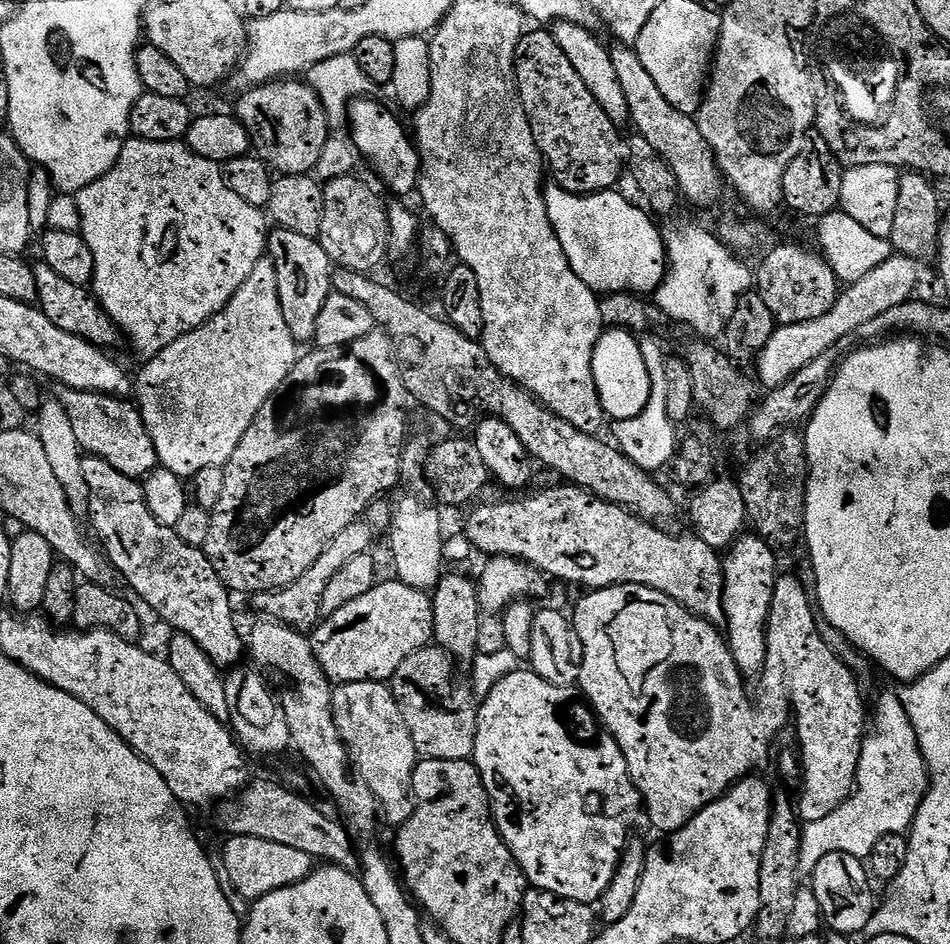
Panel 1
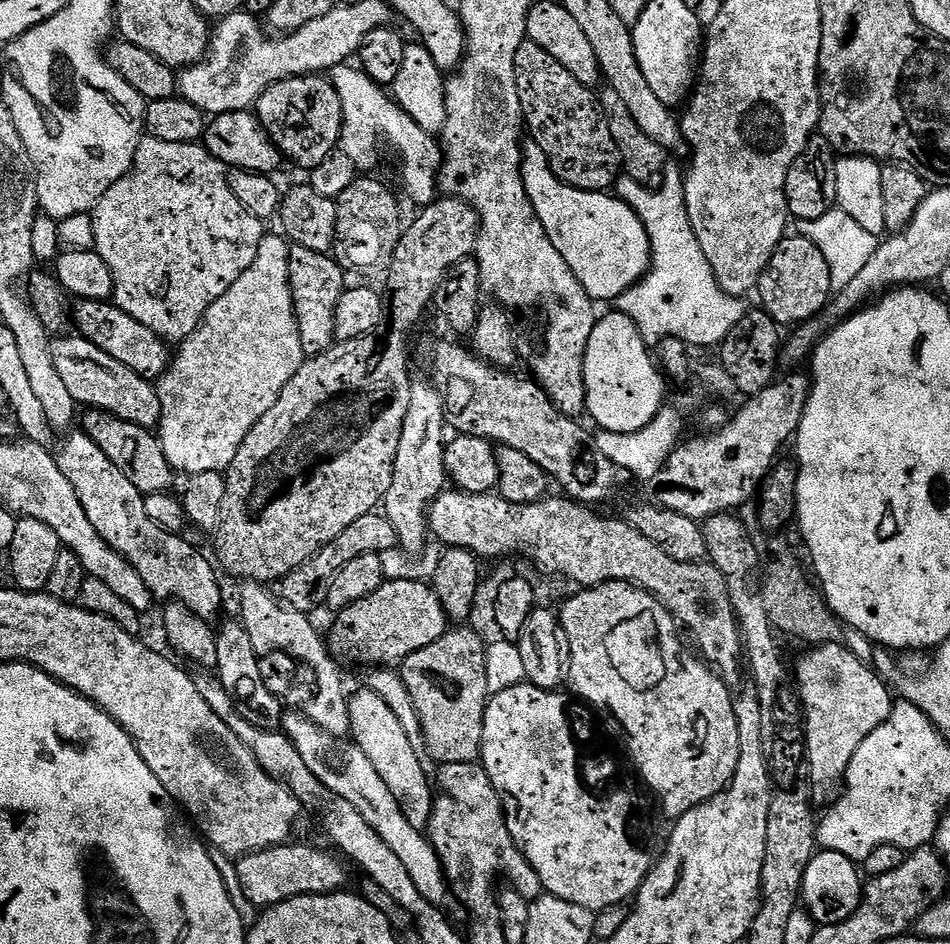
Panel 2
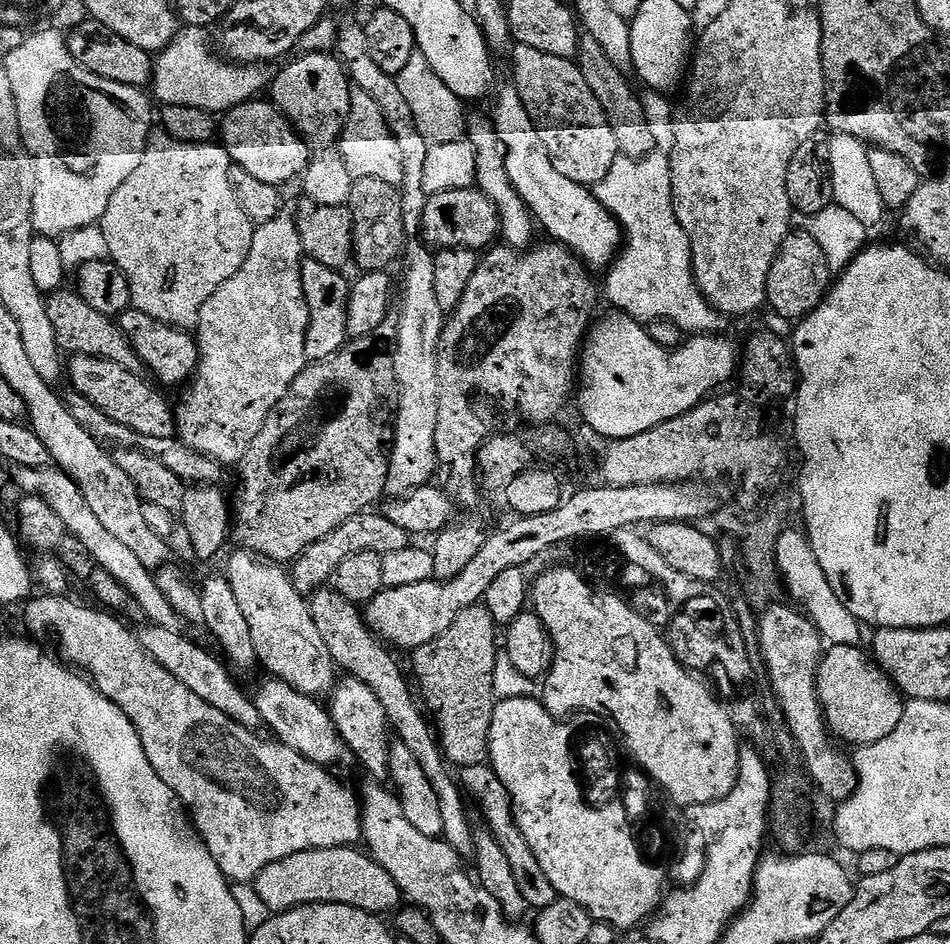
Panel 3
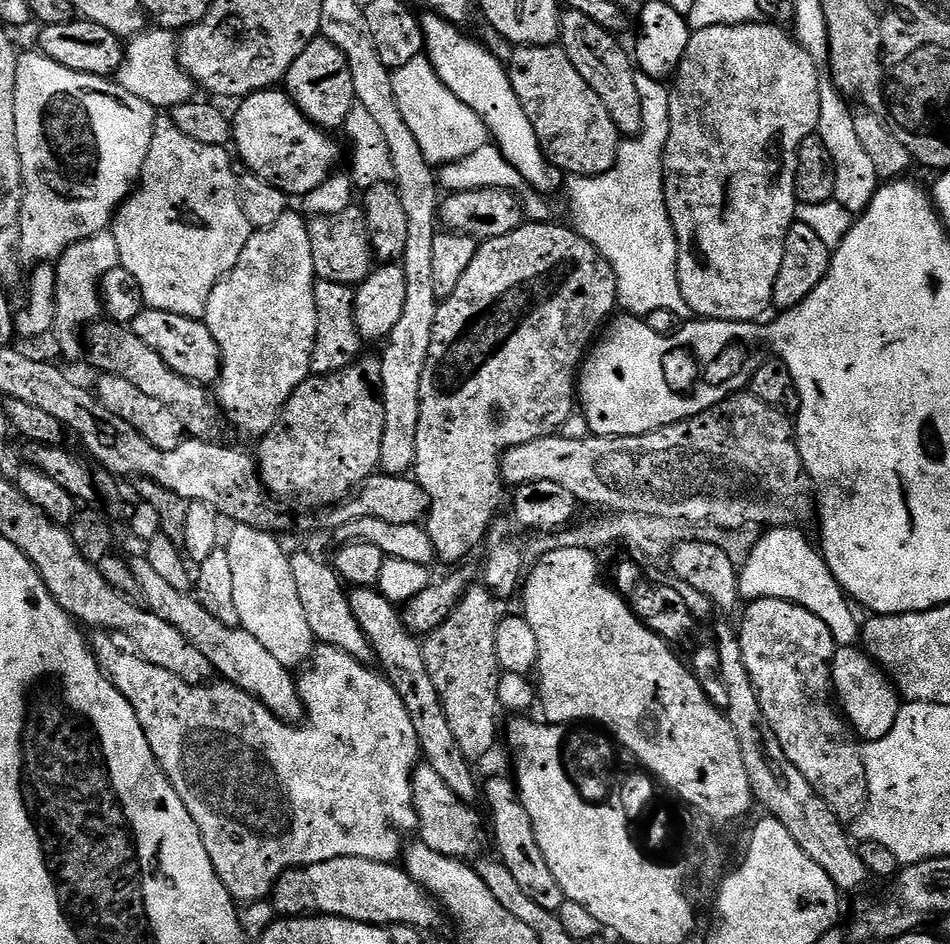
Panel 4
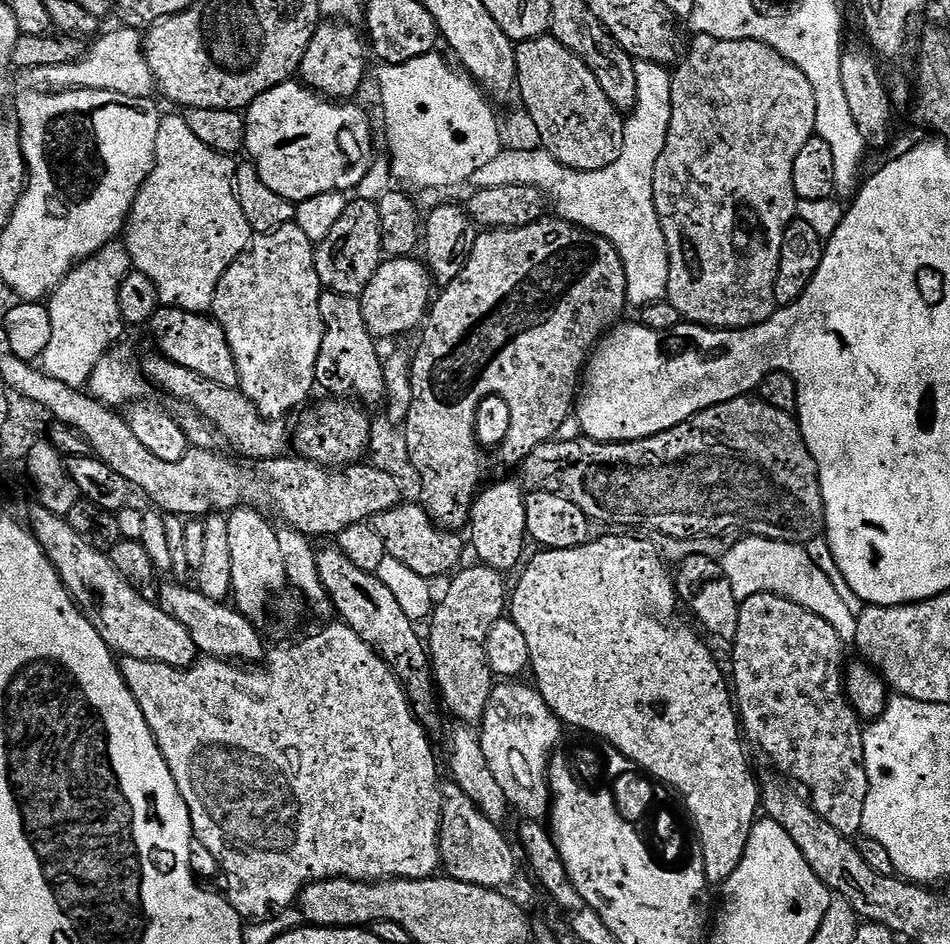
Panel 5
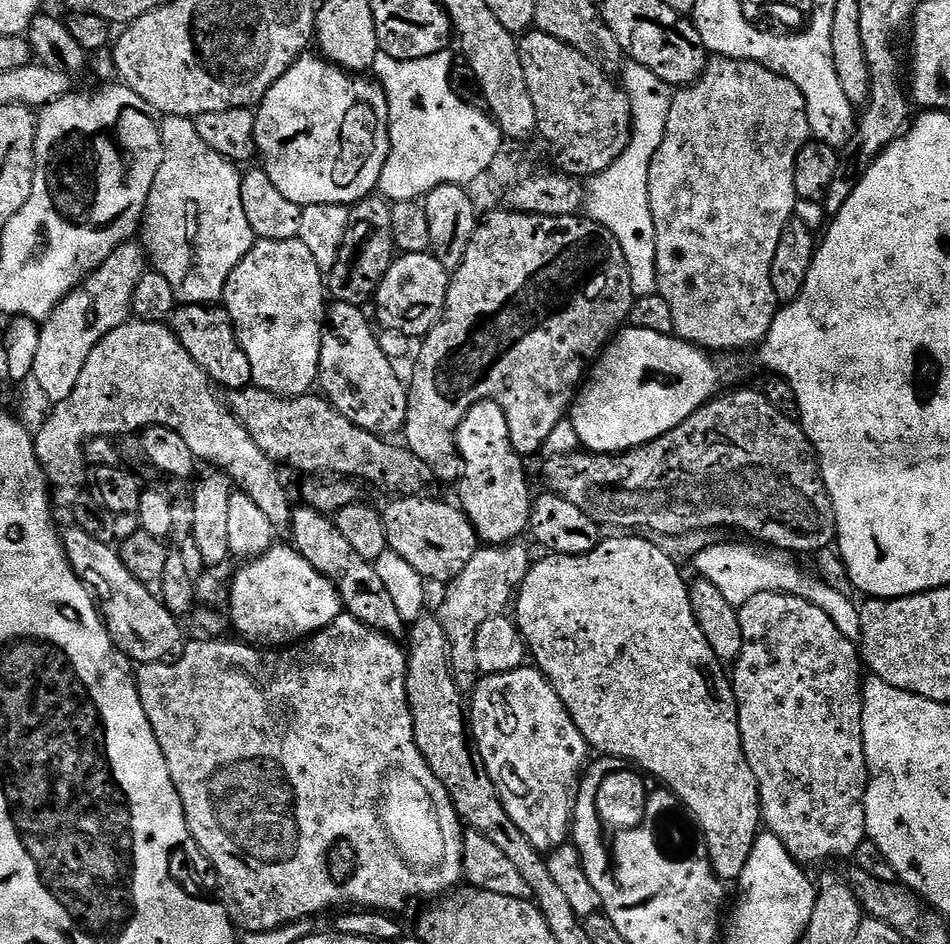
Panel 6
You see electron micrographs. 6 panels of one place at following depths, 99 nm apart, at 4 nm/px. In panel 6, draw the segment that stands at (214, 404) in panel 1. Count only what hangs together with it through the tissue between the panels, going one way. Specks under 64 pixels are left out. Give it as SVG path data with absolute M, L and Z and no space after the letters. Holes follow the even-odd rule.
M257 239L252 249L234 266L230 278L224 287L224 298L222 307L227 310L228 316L232 319L232 324L236 327L236 337L246 350L246 358L250 358L250 370L252 371L252 384L257 388L272 392L276 396L306 396L317 387L320 374L320 339L324 336L324 326L326 323L326 276L320 271L318 262L314 262L314 254L310 254L306 242L301 240L262 240Z

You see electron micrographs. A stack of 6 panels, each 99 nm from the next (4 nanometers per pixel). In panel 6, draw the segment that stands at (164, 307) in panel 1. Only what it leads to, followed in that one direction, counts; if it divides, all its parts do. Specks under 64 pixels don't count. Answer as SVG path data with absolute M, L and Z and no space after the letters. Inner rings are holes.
M164 116L159 125L164 157L158 166L158 178L154 178L154 186L150 186L144 211L144 251L155 272L170 282L180 304L216 304L223 301L224 287L234 266L246 258L258 239L250 230L250 222L246 222L246 213L242 210L242 172L233 161L210 150L210 146L198 138L195 123L189 117Z

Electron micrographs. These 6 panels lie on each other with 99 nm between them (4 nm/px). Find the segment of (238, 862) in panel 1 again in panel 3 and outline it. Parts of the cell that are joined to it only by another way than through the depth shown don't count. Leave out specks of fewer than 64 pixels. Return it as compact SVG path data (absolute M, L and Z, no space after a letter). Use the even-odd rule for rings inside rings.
M356 846L306 850L290 854L290 858L282 858L282 862L270 862L255 878L258 897L272 914L289 912L307 904L341 904L373 914L395 913L402 904L400 888L378 861L367 851L360 850Z

